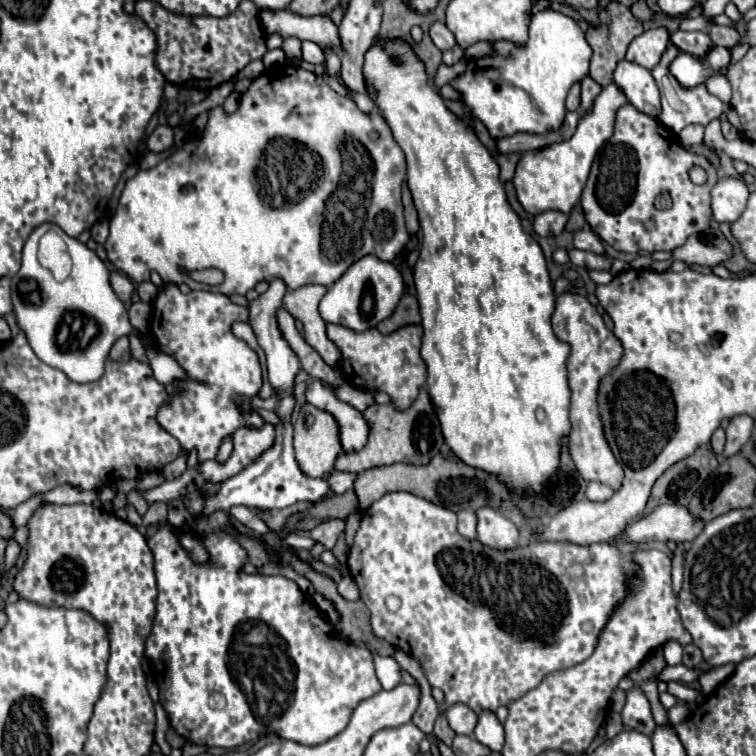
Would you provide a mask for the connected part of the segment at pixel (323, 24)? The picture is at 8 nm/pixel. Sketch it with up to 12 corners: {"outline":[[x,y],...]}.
{"outline":[[288,9],[260,12],[266,34],[338,46],[328,16],[303,17]]}

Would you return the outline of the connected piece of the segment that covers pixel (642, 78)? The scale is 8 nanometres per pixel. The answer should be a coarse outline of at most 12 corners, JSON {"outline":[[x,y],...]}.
{"outline":[[622,60],[614,82],[640,112],[660,116],[660,92],[640,64]]}

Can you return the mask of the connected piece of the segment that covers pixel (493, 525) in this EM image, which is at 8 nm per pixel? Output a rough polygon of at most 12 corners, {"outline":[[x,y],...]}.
{"outline":[[478,508],[478,540],[518,546],[518,528],[494,508]]}

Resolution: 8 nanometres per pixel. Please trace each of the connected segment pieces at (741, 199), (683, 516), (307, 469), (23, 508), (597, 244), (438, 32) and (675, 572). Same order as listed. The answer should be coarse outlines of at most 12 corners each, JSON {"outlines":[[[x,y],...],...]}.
{"outlines":[[[734,178],[712,188],[712,212],[718,222],[736,222],[748,188]],[[662,504],[626,526],[632,544],[692,542],[704,530],[682,504]],[[312,404],[294,422],[306,476],[324,478],[342,452],[340,424]],[[40,496],[20,504],[12,518],[16,526],[22,526],[30,520],[32,512],[42,502]],[[588,228],[574,234],[574,248],[602,254],[602,240]],[[442,22],[430,26],[430,38],[440,50],[456,44]],[[681,543],[672,558],[672,585],[676,594],[683,583],[684,559]]]}

